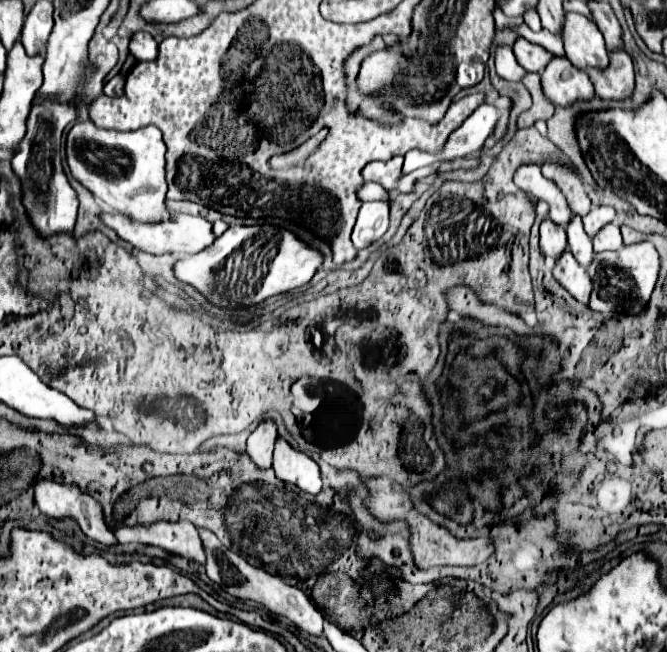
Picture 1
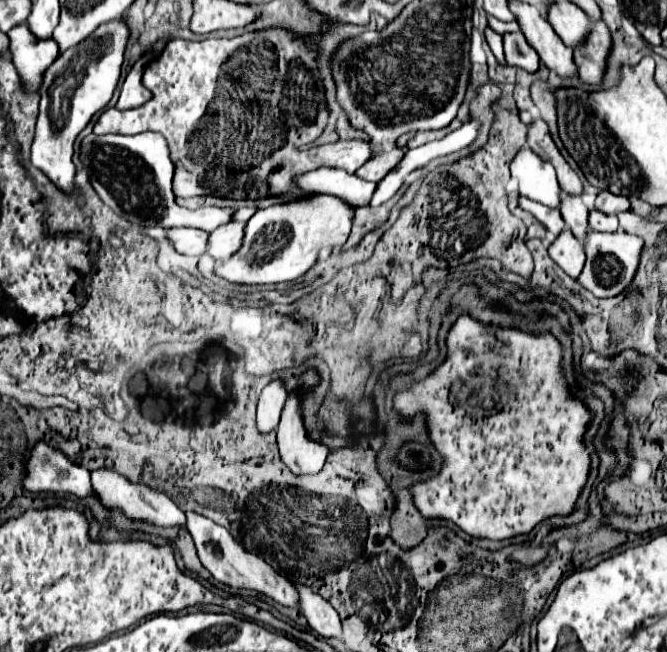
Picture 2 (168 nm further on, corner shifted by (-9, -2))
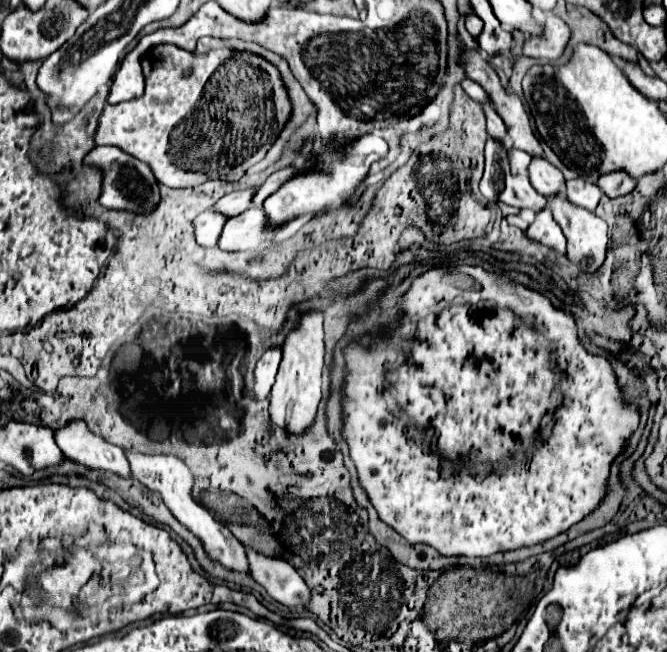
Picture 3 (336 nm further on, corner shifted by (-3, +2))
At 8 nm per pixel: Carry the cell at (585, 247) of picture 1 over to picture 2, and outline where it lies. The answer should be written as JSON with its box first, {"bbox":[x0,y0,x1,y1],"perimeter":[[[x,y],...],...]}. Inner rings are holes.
{"bbox":[560,191,588,241],"perimeter":[[[562,191],[560,213],[562,213],[562,219],[566,221],[566,225],[570,227],[570,231],[574,233],[574,237],[582,241],[582,233],[586,233],[586,229],[588,229],[588,221],[586,221],[588,207],[582,201],[582,197],[580,195],[574,197],[574,195],[568,195]]]}

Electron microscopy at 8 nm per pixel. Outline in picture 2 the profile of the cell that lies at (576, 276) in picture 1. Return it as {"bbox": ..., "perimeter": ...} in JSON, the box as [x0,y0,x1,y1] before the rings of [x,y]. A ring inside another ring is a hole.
{"bbox":[548,229,586,279],"perimeter":[[[564,229],[548,247],[548,255],[574,279],[578,279],[578,273],[582,271],[582,261],[586,259],[586,253],[582,249],[582,243],[570,233],[570,229]]]}

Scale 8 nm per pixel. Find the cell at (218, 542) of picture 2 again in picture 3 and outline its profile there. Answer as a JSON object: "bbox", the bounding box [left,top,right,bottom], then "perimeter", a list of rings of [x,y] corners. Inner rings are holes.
{"bbox":[126,453,250,575],"perimeter":[[[126,453],[130,465],[132,465],[132,473],[134,479],[138,479],[140,483],[144,483],[148,489],[154,489],[162,495],[164,503],[168,505],[168,509],[172,511],[172,515],[202,543],[206,555],[220,563],[226,571],[238,571],[238,573],[246,573],[250,575],[250,565],[248,565],[248,557],[244,551],[244,545],[228,531],[226,525],[222,525],[220,521],[216,521],[208,509],[204,509],[202,505],[198,505],[192,495],[192,473],[190,469],[172,455],[142,455],[142,453]]]}

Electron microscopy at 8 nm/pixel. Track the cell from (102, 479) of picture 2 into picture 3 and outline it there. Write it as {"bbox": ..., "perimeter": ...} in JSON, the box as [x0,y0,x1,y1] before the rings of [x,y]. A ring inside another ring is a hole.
{"bbox":[54,421,132,479],"perimeter":[[[72,421],[72,425],[68,423],[54,435],[58,447],[70,461],[94,471],[116,473],[122,479],[132,479],[132,471],[128,459],[124,457],[124,451],[90,433],[84,421]]]}

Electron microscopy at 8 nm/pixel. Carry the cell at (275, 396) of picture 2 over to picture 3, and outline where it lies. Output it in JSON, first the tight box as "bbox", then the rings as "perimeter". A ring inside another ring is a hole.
{"bbox":[252,349,282,401],"perimeter":[[[280,349],[266,351],[262,355],[262,359],[258,361],[256,371],[254,371],[254,389],[252,389],[252,395],[254,395],[256,401],[266,401],[268,399],[268,393],[274,385],[274,377],[278,373],[280,361],[282,361],[282,351]]]}

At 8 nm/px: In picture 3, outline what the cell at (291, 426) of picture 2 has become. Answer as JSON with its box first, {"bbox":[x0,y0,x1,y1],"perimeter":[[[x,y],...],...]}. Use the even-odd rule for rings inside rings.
{"bbox":[270,313,324,435],"perimeter":[[[322,313],[302,315],[302,323],[296,331],[286,335],[282,347],[282,363],[276,375],[276,383],[270,395],[272,423],[288,435],[304,435],[316,421],[318,403],[322,401],[322,369],[324,369],[324,329]]]}

